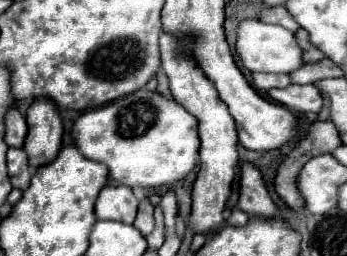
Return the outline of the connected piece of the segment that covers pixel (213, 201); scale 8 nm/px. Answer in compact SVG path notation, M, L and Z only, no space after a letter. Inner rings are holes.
M167 33L161 35L161 63L163 71L169 77L171 93L179 105L183 105L197 121L199 121L199 157L201 157L201 169L197 173L197 181L193 185L193 205L189 213L189 229L193 233L213 233L223 227L223 209L231 197L231 183L239 165L239 153L237 153L237 129L231 113L227 113L227 105L219 101L219 93L215 93L215 87L203 77L197 69L197 65L181 55L181 41L177 37L171 37Z

